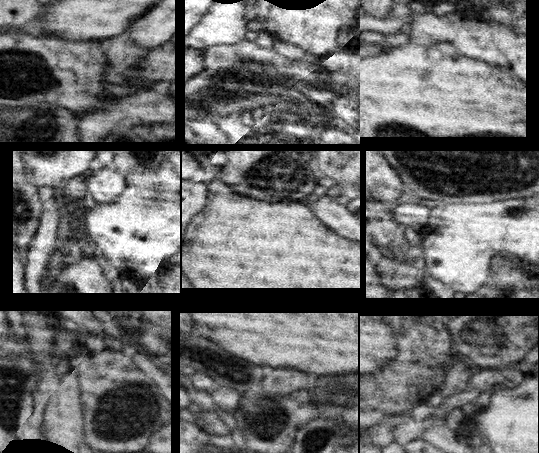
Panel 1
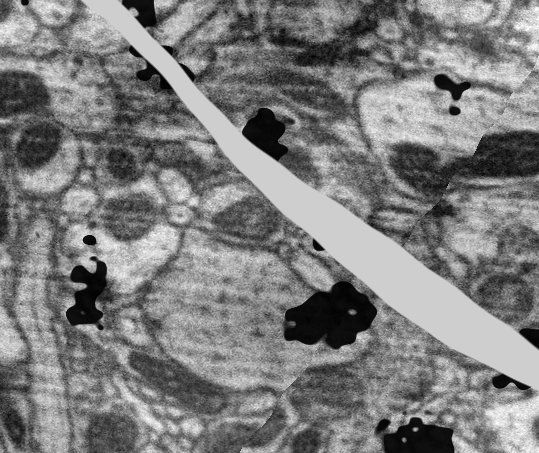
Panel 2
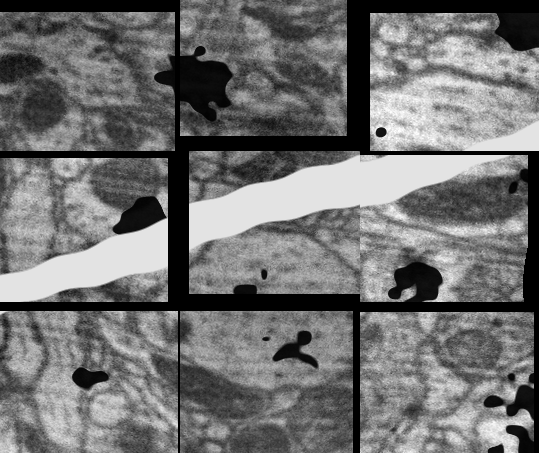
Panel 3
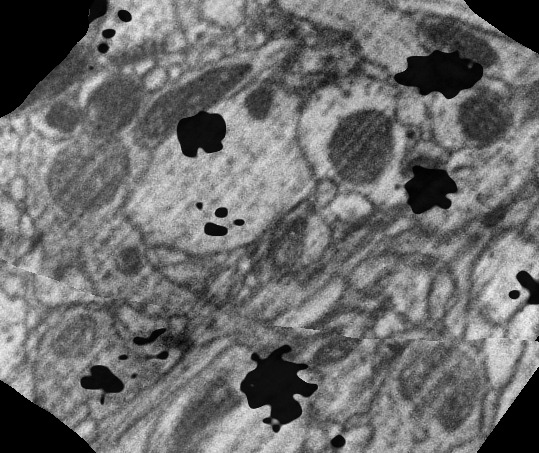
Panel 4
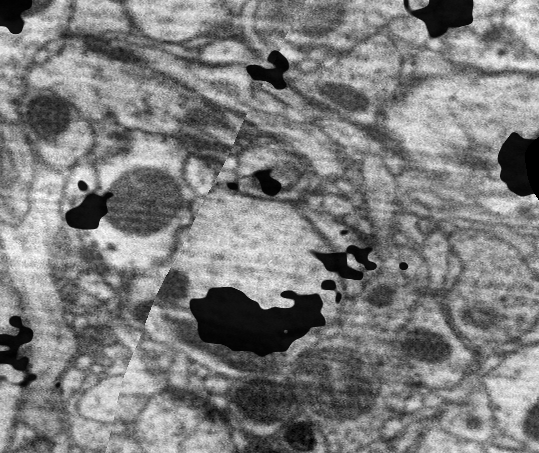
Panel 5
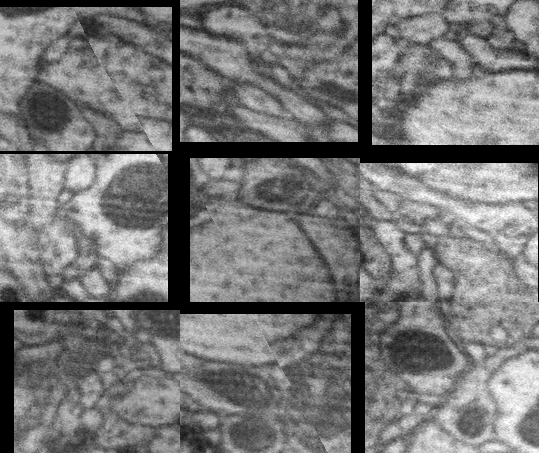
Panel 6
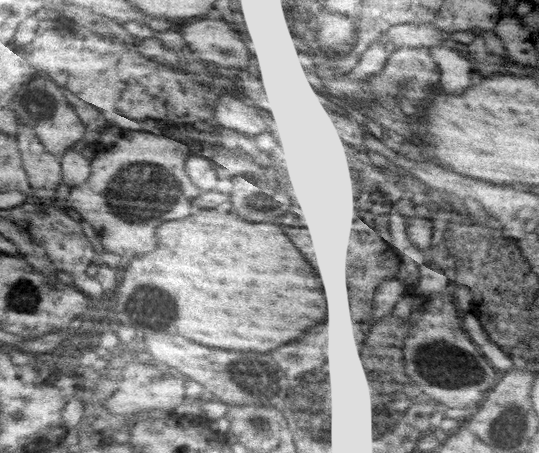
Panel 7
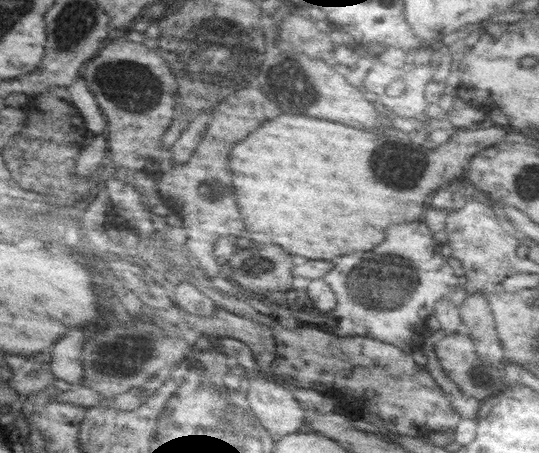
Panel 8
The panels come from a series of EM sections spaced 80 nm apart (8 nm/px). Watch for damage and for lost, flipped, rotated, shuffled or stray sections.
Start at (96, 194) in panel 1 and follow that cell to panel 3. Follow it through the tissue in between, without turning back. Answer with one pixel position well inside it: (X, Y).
(70, 163)

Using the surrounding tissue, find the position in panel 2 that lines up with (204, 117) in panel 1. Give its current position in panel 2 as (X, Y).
(192, 133)

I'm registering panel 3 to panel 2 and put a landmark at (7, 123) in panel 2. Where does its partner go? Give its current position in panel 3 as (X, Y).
(10, 95)

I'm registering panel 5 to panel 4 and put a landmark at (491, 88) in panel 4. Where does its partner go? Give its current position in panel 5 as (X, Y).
(19, 133)

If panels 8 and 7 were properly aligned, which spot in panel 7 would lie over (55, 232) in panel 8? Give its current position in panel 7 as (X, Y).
(488, 197)

